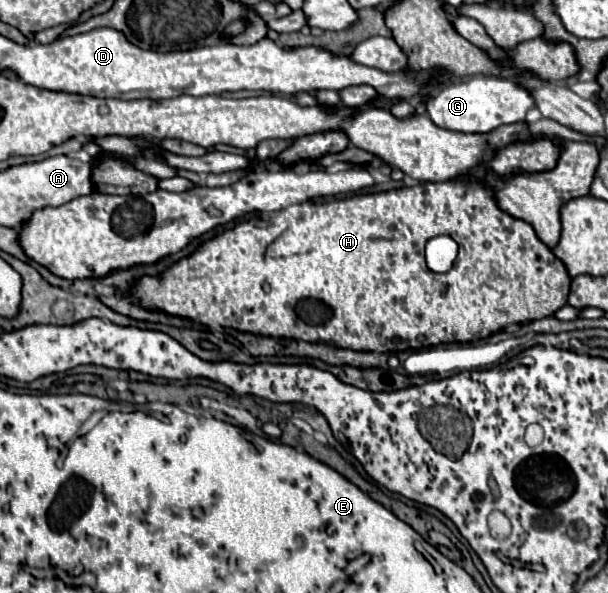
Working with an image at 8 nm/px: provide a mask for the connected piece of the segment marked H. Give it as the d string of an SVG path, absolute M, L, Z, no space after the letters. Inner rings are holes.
M483 168L471 172L471 178L459 182L425 182L415 184L411 188L379 192L379 194L357 194L343 200L329 200L329 202L305 202L299 206L289 206L281 212L273 214L259 214L247 222L237 224L233 230L225 230L223 234L215 236L213 240L199 246L189 258L179 260L161 276L143 276L135 282L133 290L141 298L141 304L149 310L163 310L167 314L185 316L197 320L201 324L223 326L223 328L237 328L251 334L261 336L275 336L275 338L295 338L305 342L325 342L337 348L349 350L363 350L363 352L401 352L401 350L425 350L437 344L469 344L475 340L483 340L497 330L509 324L525 324L531 320L539 320L545 316L555 314L561 306L567 304L567 296L571 290L571 276L565 270L565 264L535 236L533 228L521 220L511 218L505 214L495 202L489 188L485 188L479 180L483 176ZM447 234L459 244L459 256L453 268L445 274L431 272L425 264L423 248L425 242L433 236Z

